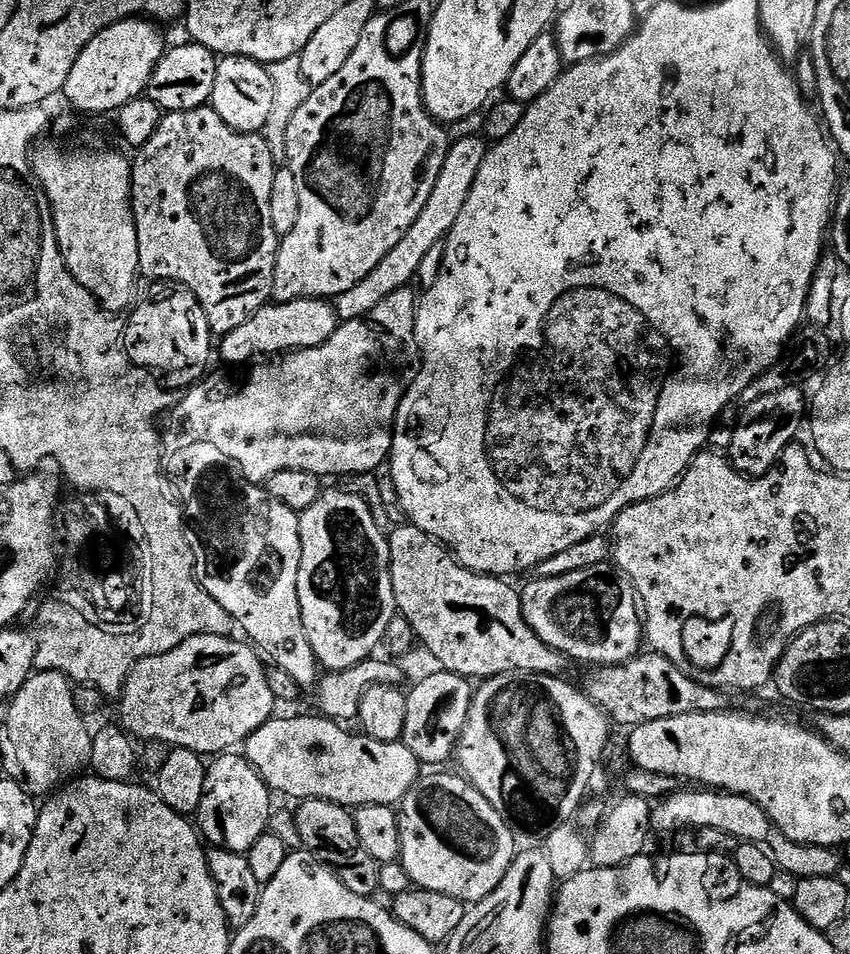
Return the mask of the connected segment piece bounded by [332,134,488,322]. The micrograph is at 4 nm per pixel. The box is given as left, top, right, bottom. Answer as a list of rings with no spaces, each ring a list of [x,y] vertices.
[[[478,134],[477,136],[464,136],[457,141],[455,139],[449,145],[446,160],[442,164],[442,171],[438,174],[438,181],[434,184],[434,191],[427,199],[426,207],[418,216],[418,220],[414,222],[394,250],[388,253],[362,282],[348,290],[346,294],[338,295],[333,299],[332,305],[339,321],[360,319],[370,310],[374,310],[374,307],[378,306],[384,298],[388,298],[394,290],[407,287],[415,279],[422,259],[434,244],[447,237],[454,222],[458,220],[462,207],[469,197],[469,192],[473,188],[478,169],[485,160],[487,149],[487,141]]]

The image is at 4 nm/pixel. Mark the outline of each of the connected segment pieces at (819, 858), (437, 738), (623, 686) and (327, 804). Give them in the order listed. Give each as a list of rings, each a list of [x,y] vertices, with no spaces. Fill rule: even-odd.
[[[677,790],[671,796],[657,799],[651,805],[651,831],[653,833],[676,832],[679,828],[709,828],[712,832],[725,832],[726,835],[733,836],[733,841],[736,842],[771,846],[773,849],[781,848],[784,851],[783,871],[785,868],[792,875],[792,878],[805,880],[825,875],[825,849],[813,844],[799,844],[793,840],[788,840],[786,834],[777,830],[770,817],[750,797],[735,796],[732,792],[716,790],[692,791],[696,792]]]
[[[435,670],[429,676],[424,676],[412,692],[407,693],[405,728],[402,742],[414,755],[421,765],[440,764],[443,760],[451,761],[454,756],[456,742],[460,736],[460,730],[466,720],[466,714],[470,708],[473,685],[465,677]]]
[[[651,650],[637,653],[626,663],[605,667],[592,666],[587,671],[582,690],[615,725],[618,723],[626,728],[633,728],[648,721],[660,721],[662,718],[680,717],[682,714],[722,712],[729,707],[727,691],[694,682],[688,676],[684,676],[682,670],[678,670],[678,666],[674,666],[664,655]]]
[[[306,800],[296,812],[296,832],[300,835],[303,851],[311,852],[319,864],[324,864],[354,894],[369,898],[377,895],[380,887],[378,861],[370,858],[358,838],[356,819],[349,809],[329,800]]]

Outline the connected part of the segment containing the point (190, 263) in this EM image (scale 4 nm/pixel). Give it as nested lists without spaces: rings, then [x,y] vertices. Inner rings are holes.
[[[211,106],[186,110],[185,112],[170,112],[160,117],[160,125],[152,138],[135,153],[132,160],[132,213],[136,219],[138,230],[138,258],[140,259],[139,275],[148,282],[171,282],[186,286],[196,295],[202,310],[206,314],[206,322],[210,326],[213,337],[222,338],[242,322],[250,320],[257,310],[272,300],[274,286],[274,266],[276,251],[280,249],[281,237],[274,230],[274,221],[270,218],[270,186],[274,186],[274,174],[278,161],[272,157],[272,148],[264,141],[265,137],[250,132],[235,132]]]

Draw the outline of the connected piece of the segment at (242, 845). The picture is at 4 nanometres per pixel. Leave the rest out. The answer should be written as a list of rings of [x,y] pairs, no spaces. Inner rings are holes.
[[[236,754],[217,755],[207,765],[204,774],[204,793],[194,814],[194,820],[198,825],[199,835],[212,848],[225,848],[231,852],[247,854],[254,846],[254,842],[258,842],[258,838],[269,831],[270,821],[274,816],[274,796],[243,755],[232,755]]]

